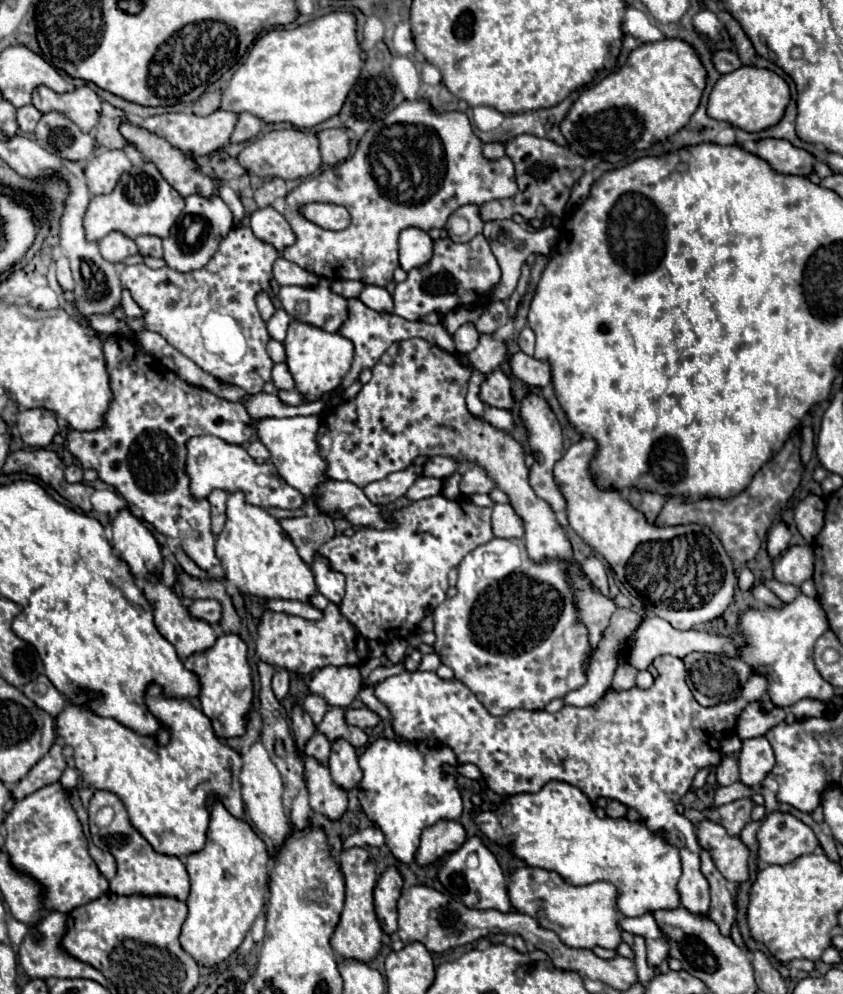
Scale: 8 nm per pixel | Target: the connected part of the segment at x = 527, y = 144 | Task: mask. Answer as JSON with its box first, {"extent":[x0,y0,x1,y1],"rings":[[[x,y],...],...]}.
{"extent":[480,134,584,222],"rings":[[[522,134],[512,138],[506,144],[506,156],[514,162],[518,170],[518,194],[510,200],[492,200],[480,206],[480,216],[484,222],[488,220],[506,220],[514,214],[522,214],[526,220],[536,218],[536,208],[540,204],[546,206],[550,216],[564,216],[566,202],[572,186],[584,174],[584,158],[574,154],[570,148],[562,148],[550,140]]]}

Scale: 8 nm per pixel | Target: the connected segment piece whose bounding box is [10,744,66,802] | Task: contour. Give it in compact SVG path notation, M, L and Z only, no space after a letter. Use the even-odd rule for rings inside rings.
M54 744L50 748L50 752L38 764L34 764L34 768L28 772L28 776L24 776L24 780L20 780L16 786L10 788L14 802L22 800L24 796L30 796L32 792L36 792L48 784L58 782L64 768L66 768L66 762L62 756L62 748L58 744Z

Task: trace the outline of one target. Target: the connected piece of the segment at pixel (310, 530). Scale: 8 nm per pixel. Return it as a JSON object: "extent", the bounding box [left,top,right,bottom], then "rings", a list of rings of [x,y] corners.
{"extent":[280,514,334,562],"rings":[[[314,514],[314,516],[300,516],[300,518],[286,518],[280,520],[280,526],[294,542],[300,558],[304,562],[312,562],[320,544],[328,542],[334,536],[334,524],[330,516]]]}

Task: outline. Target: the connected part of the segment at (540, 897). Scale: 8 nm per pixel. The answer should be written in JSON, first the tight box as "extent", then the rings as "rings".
{"extent":[508,866,622,948],"rings":[[[522,866],[510,874],[508,898],[518,912],[536,918],[542,928],[556,932],[560,940],[572,948],[616,948],[622,942],[622,930],[618,926],[616,888],[610,882],[572,886],[554,872]]]}

